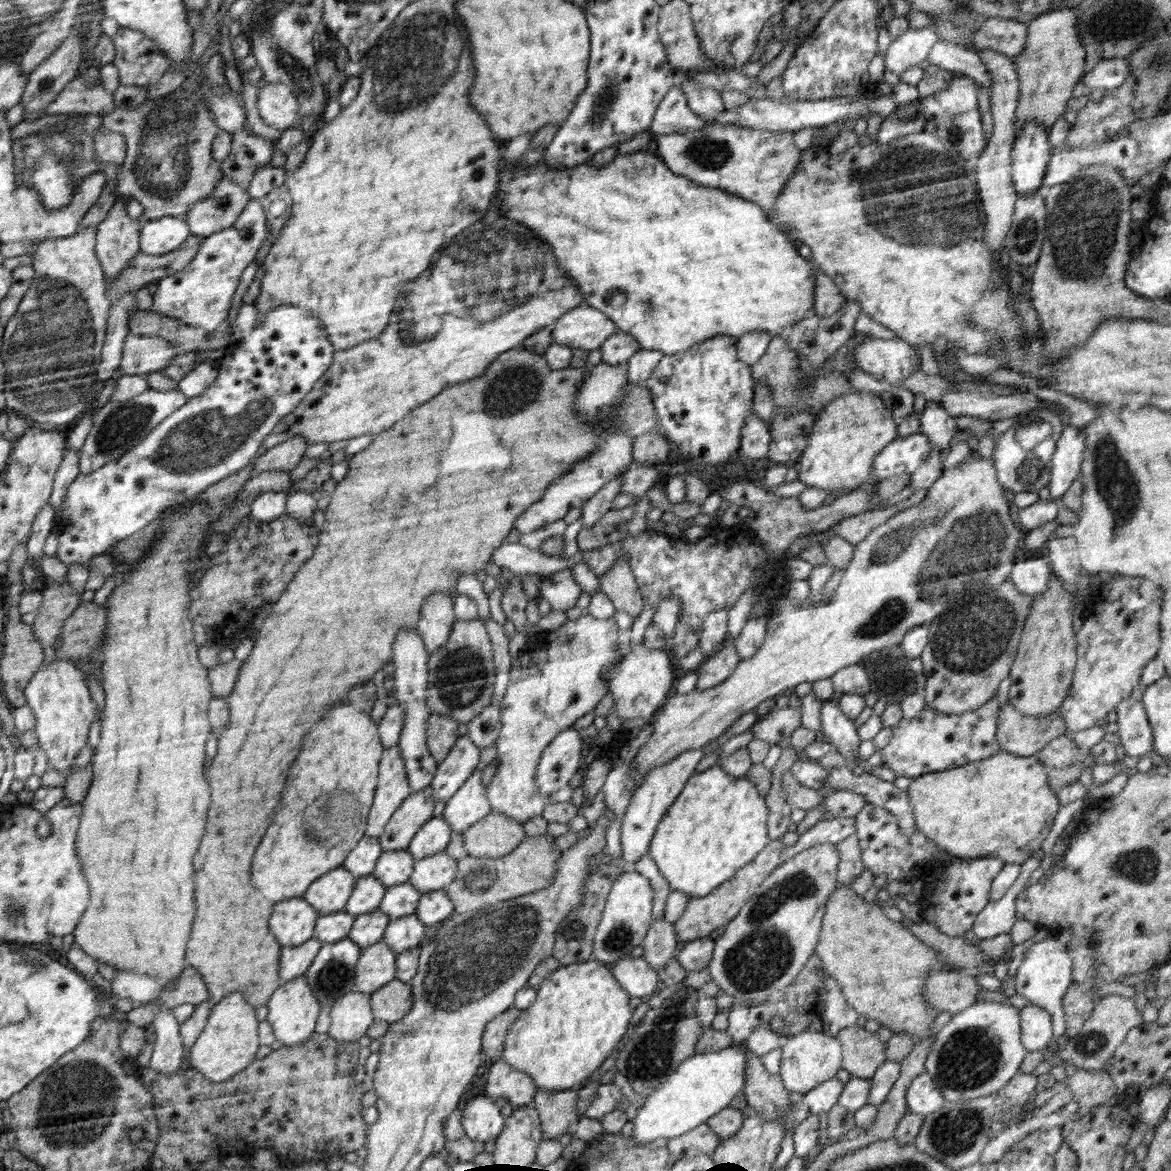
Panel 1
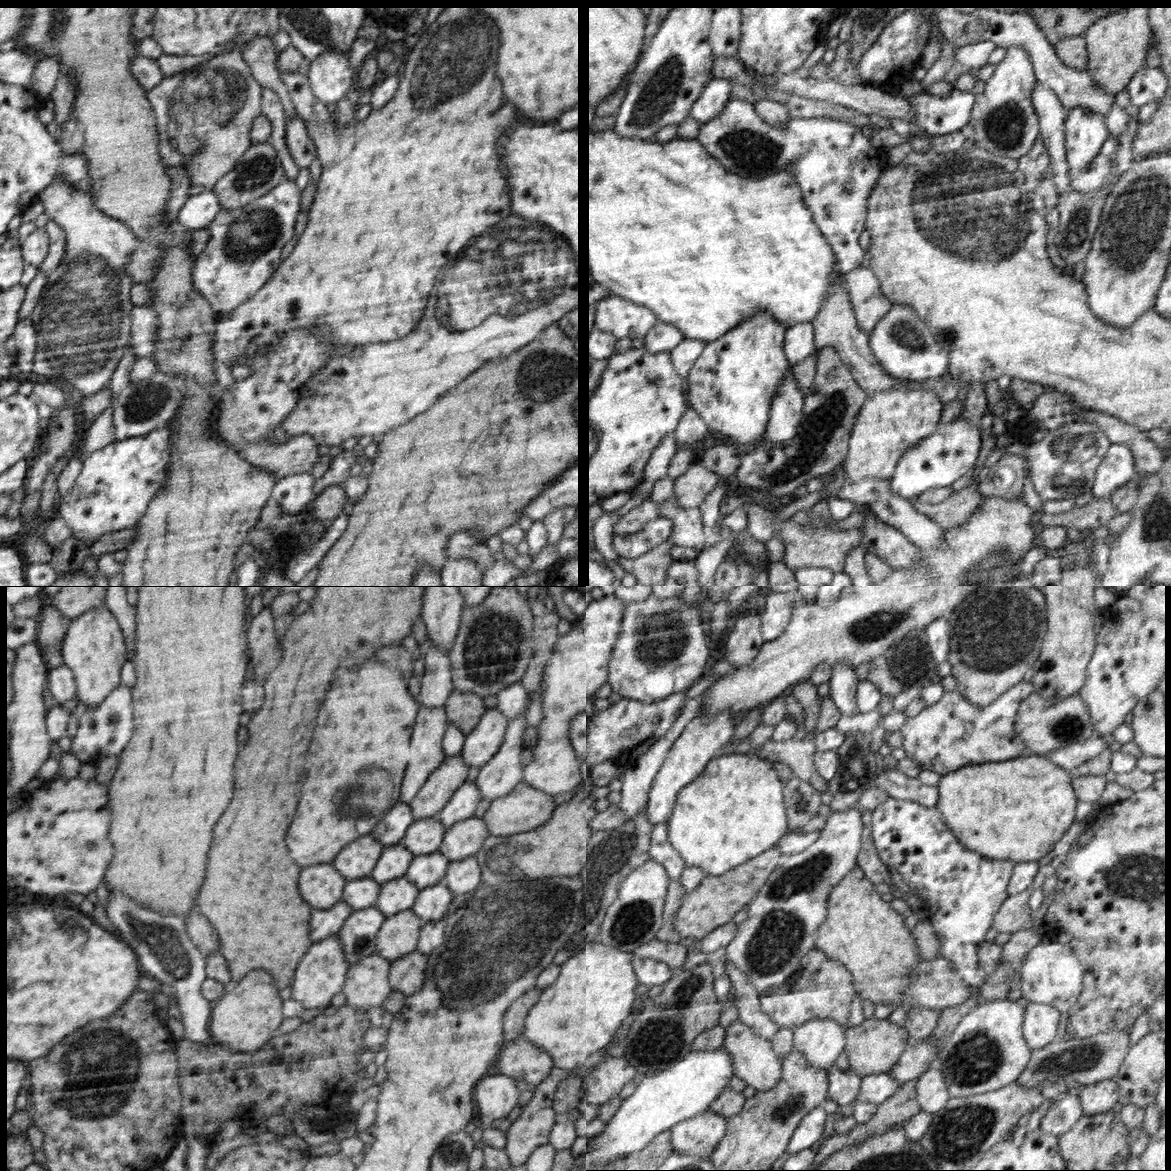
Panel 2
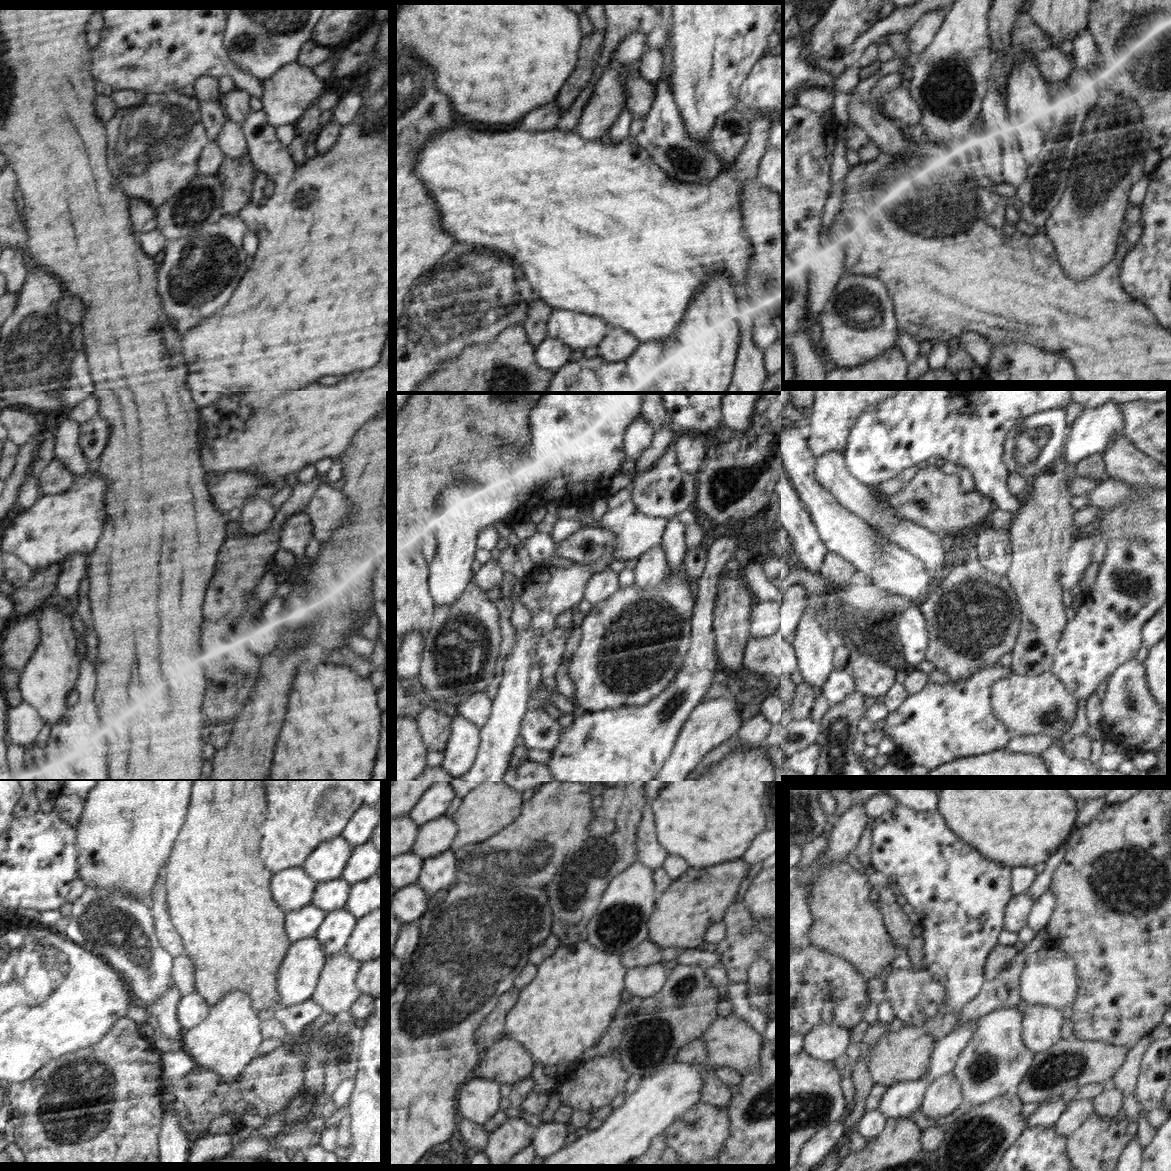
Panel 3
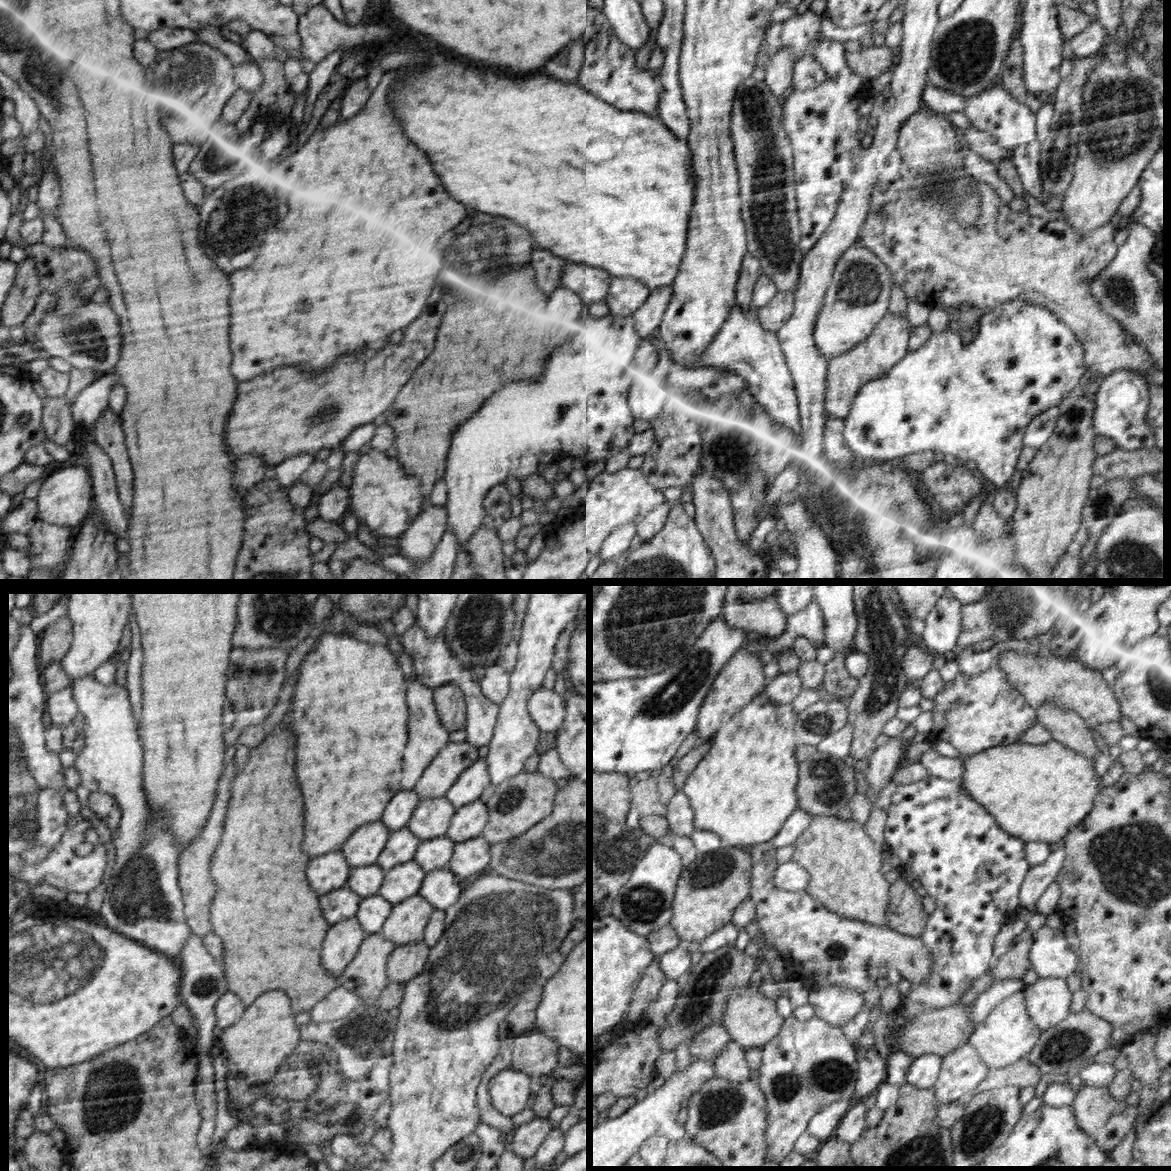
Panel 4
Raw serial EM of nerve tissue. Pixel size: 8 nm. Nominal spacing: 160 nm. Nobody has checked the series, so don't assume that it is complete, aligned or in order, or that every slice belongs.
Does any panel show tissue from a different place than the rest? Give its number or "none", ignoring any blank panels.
none

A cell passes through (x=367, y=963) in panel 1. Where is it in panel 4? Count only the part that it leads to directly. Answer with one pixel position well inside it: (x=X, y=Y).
(x=407, y=922)

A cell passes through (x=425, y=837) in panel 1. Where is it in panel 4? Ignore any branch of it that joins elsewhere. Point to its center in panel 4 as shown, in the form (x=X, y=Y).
(x=470, y=785)

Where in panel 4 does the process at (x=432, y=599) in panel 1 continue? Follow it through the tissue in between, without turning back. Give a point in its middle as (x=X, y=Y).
(x=585, y=403)

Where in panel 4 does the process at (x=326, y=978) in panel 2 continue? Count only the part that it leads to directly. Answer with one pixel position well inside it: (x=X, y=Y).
(x=346, y=937)

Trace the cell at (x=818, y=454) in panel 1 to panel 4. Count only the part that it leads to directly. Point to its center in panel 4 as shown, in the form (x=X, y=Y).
(x=868, y=361)

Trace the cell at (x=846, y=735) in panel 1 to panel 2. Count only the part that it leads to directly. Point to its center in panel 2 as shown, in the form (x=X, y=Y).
(x=843, y=685)

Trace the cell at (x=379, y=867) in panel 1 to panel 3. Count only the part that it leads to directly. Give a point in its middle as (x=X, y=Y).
(x=396, y=837)

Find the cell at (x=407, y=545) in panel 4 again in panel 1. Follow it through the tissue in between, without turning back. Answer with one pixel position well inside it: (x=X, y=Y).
(x=412, y=663)

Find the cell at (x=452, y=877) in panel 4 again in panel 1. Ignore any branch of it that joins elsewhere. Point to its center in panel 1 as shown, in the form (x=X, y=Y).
(x=404, y=933)

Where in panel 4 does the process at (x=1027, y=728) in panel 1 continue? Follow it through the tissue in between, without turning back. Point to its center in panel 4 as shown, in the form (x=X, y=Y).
(x=1072, y=687)

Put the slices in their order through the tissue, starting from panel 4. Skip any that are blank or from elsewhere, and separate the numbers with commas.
4, 3, 2, 1

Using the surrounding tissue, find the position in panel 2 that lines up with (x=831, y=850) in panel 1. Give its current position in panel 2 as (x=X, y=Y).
(x=846, y=844)

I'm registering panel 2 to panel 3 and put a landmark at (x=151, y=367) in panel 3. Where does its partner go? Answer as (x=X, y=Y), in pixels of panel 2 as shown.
(x=192, y=331)

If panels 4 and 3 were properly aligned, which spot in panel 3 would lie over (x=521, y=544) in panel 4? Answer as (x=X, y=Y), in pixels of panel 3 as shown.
(x=503, y=575)

